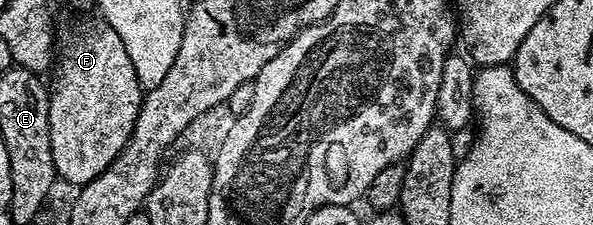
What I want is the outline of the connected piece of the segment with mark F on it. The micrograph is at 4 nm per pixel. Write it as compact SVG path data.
M101 17L96 19L73 19L63 22L56 28L56 54L53 58L51 68L51 76L53 75L53 83L50 82L48 97L49 105L49 129L50 129L50 147L53 152L53 163L55 172L60 180L65 179L67 182L75 185L74 187L82 187L91 182L99 174L111 165L113 159L121 153L126 147L128 139L131 138L133 127L136 125L137 115L140 111L140 103L143 101L144 90L136 77L136 71L133 63L130 62L129 53L125 48L125 43L121 37L114 31L113 27L109 27L107 21Z

